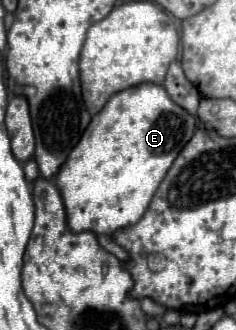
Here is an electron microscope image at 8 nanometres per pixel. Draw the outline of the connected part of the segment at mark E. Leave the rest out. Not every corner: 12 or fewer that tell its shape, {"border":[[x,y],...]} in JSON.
{"border":[[162,85],[108,99],[56,175],[68,227],[140,221],[196,131]]}

